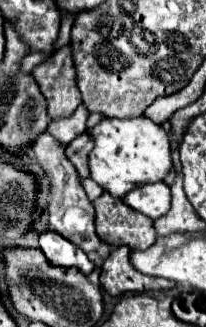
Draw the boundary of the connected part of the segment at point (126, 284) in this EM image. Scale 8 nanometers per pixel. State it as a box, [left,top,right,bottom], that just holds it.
[101,247,175,297]

